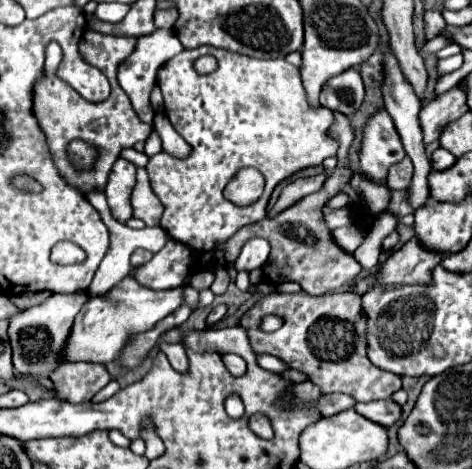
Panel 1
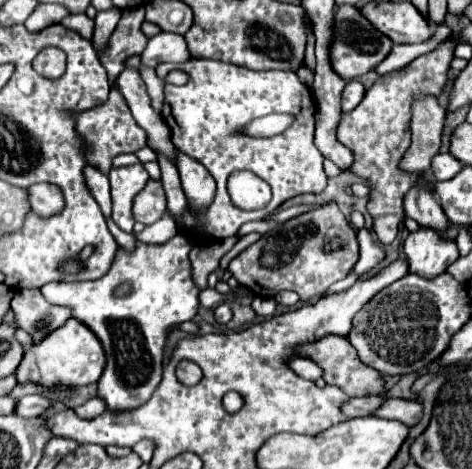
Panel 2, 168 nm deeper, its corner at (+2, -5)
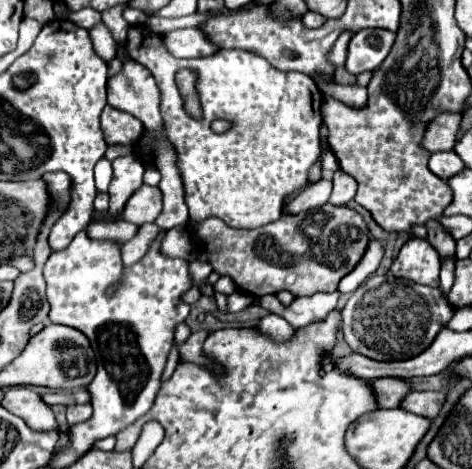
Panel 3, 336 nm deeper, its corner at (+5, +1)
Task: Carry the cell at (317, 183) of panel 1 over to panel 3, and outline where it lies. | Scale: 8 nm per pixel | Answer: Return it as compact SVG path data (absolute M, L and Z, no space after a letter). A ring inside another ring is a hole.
M196 259L189 264L189 271L193 278L194 284L207 279L208 276L213 272L212 266L208 262L201 262Z

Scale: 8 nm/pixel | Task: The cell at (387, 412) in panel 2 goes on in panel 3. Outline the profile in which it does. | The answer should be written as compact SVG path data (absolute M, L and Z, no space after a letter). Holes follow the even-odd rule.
M411 392L405 396L401 408L407 412L415 412L423 418L435 418L439 408L445 402L445 394L443 392Z

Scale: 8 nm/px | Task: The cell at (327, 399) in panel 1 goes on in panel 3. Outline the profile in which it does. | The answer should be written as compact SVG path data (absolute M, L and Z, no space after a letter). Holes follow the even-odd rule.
M379 378L371 384L373 396L379 408L397 408L399 402L409 394L409 386L397 378Z

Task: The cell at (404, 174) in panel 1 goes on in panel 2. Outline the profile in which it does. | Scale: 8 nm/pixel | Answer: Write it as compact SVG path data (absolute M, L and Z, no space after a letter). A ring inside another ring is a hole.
M418 98L412 118L412 144L406 150L400 166L406 172L430 170L430 160L440 150L442 130L446 122L446 110L436 98Z

